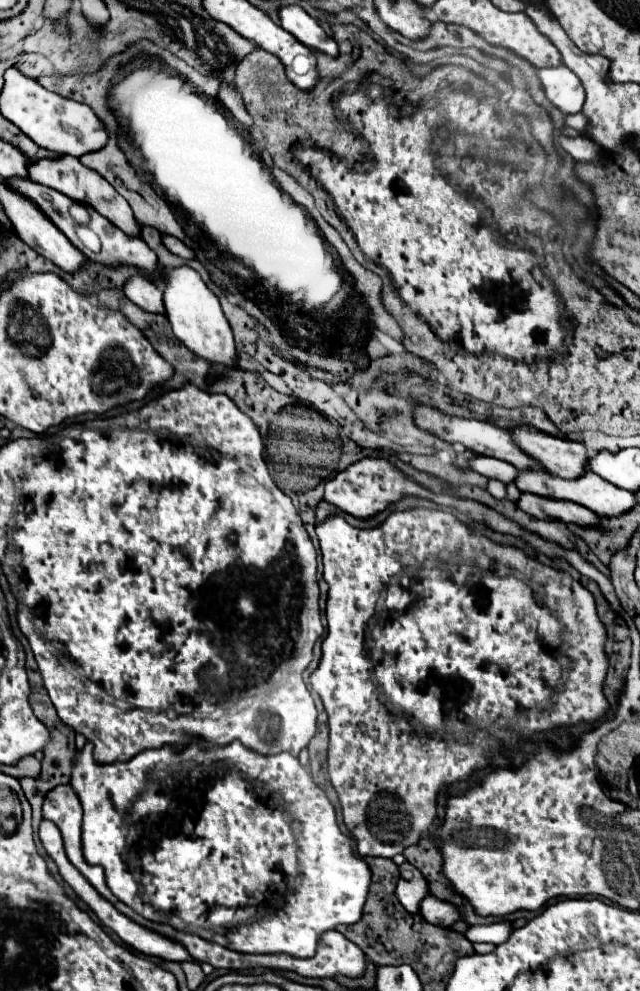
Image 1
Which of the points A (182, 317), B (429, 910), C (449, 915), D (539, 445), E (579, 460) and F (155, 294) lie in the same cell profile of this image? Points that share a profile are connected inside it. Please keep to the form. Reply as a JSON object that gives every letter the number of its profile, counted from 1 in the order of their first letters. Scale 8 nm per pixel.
{"A":1,"B":2,"C":2,"D":3,"E":3,"F":4}

